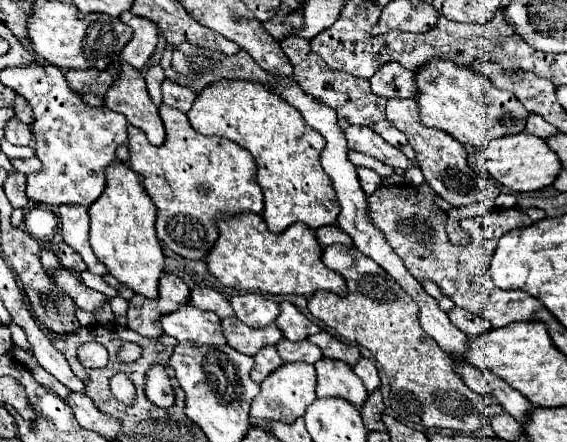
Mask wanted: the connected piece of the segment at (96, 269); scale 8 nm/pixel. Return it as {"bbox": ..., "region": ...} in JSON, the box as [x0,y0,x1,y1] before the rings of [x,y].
{"bbox":[58,204,108,276],"region":[[[64,204],[58,208],[60,214],[60,232],[66,244],[76,248],[76,252],[82,256],[82,260],[88,264],[88,272],[96,276],[108,274],[106,266],[94,256],[90,242],[88,242],[88,208],[78,204]]]}

